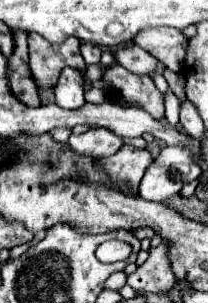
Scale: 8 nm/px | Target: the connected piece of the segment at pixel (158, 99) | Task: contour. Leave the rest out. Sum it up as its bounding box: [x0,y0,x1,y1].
[102,65,164,119]

